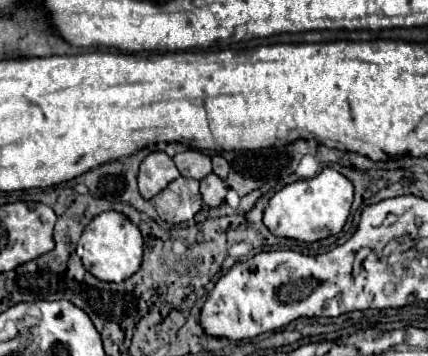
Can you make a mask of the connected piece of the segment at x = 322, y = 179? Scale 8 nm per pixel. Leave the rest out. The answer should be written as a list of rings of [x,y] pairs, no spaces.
[[[325,167],[319,175],[289,183],[281,191],[277,191],[269,199],[269,205],[263,213],[263,223],[277,237],[289,237],[311,243],[339,233],[349,217],[351,203],[353,203],[351,181],[339,171]]]

